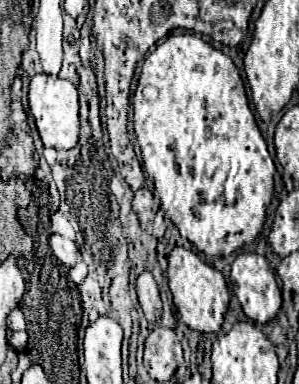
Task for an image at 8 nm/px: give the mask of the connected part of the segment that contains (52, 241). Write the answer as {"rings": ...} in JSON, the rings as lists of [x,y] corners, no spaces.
{"rings":[[[53,234],[49,238],[49,246],[53,250],[53,254],[57,256],[57,260],[61,260],[65,266],[75,266],[77,264],[77,258],[81,256],[77,244],[69,238],[63,238],[59,234]]]}

